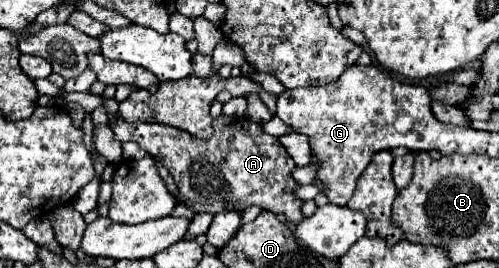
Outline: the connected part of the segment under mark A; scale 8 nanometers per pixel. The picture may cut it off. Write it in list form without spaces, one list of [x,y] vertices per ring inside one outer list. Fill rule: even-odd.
[[[117,115],[115,123],[109,123],[109,127],[117,141],[135,141],[157,159],[179,185],[177,201],[187,203],[197,213],[221,213],[259,205],[275,215],[285,215],[289,223],[299,223],[303,219],[303,201],[293,197],[293,189],[297,187],[291,177],[291,169],[295,167],[293,159],[279,145],[277,137],[267,135],[259,123],[247,117],[221,115],[213,119],[215,133],[205,141],[169,125],[127,123],[121,115]]]

